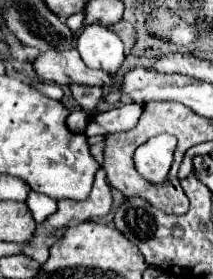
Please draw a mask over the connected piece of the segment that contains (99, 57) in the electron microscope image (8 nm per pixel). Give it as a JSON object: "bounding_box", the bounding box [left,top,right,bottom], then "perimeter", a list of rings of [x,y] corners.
{"bounding_box":[76,25,124,73],"perimeter":[[[86,25],[78,35],[76,49],[92,69],[116,73],[124,61],[124,45],[120,37],[104,25]]]}

